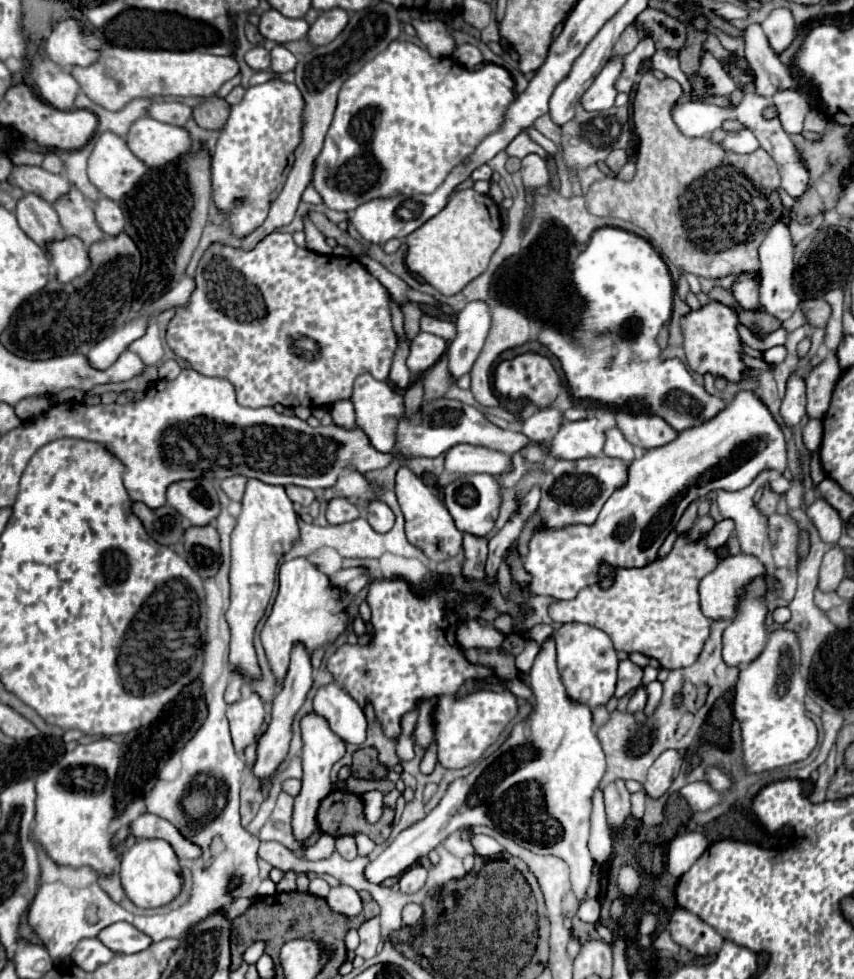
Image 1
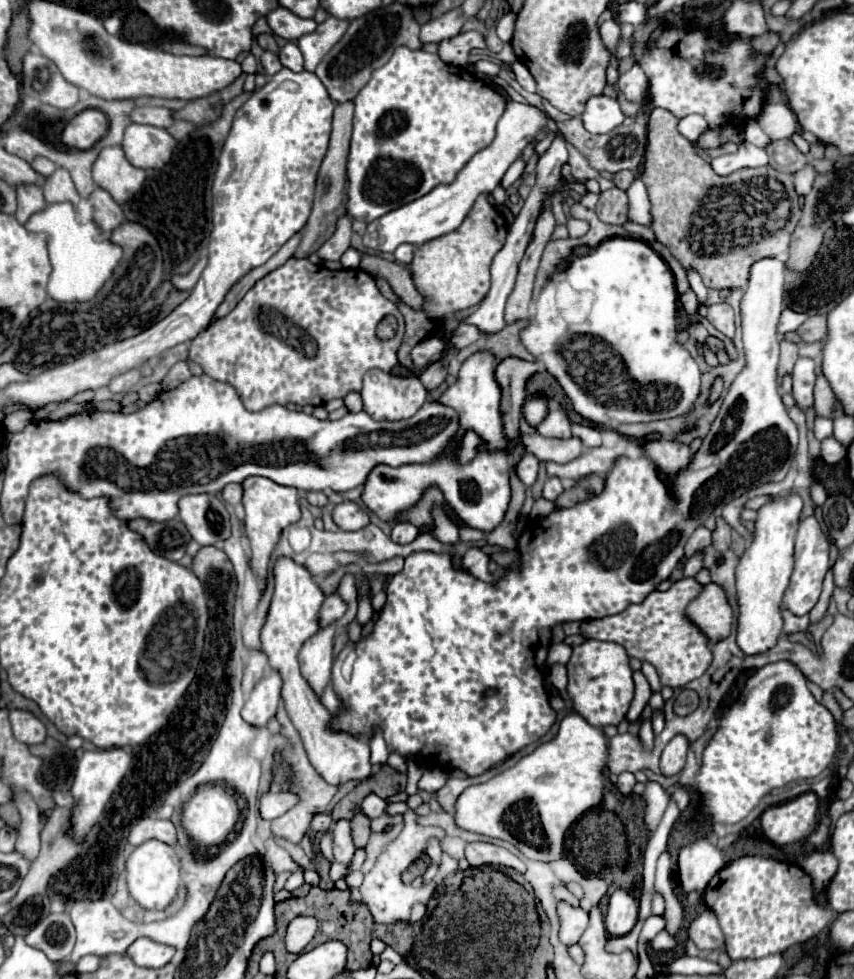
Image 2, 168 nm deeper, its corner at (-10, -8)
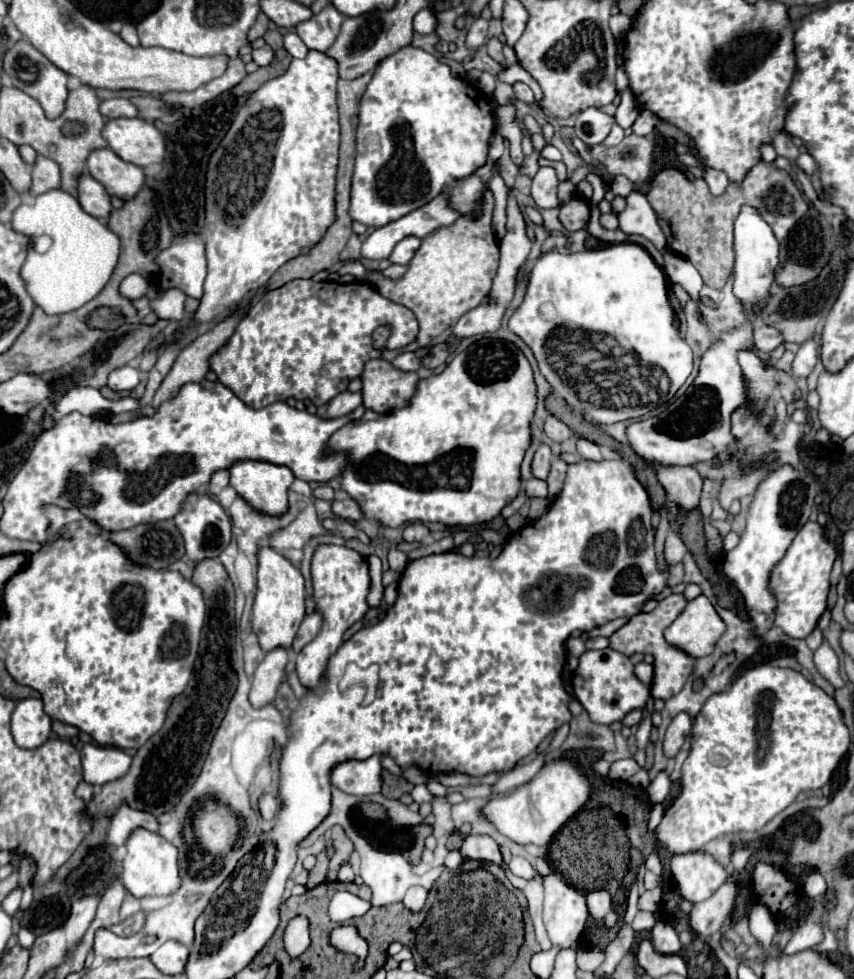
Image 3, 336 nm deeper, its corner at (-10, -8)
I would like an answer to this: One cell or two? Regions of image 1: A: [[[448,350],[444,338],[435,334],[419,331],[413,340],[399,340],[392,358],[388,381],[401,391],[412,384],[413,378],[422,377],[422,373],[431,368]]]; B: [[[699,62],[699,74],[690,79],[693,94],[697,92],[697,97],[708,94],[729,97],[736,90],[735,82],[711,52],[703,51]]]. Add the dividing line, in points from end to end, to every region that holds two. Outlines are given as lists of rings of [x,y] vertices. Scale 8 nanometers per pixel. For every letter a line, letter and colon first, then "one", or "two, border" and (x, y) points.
A: two, border (410, 341), (405, 362), (413, 377)
B: one

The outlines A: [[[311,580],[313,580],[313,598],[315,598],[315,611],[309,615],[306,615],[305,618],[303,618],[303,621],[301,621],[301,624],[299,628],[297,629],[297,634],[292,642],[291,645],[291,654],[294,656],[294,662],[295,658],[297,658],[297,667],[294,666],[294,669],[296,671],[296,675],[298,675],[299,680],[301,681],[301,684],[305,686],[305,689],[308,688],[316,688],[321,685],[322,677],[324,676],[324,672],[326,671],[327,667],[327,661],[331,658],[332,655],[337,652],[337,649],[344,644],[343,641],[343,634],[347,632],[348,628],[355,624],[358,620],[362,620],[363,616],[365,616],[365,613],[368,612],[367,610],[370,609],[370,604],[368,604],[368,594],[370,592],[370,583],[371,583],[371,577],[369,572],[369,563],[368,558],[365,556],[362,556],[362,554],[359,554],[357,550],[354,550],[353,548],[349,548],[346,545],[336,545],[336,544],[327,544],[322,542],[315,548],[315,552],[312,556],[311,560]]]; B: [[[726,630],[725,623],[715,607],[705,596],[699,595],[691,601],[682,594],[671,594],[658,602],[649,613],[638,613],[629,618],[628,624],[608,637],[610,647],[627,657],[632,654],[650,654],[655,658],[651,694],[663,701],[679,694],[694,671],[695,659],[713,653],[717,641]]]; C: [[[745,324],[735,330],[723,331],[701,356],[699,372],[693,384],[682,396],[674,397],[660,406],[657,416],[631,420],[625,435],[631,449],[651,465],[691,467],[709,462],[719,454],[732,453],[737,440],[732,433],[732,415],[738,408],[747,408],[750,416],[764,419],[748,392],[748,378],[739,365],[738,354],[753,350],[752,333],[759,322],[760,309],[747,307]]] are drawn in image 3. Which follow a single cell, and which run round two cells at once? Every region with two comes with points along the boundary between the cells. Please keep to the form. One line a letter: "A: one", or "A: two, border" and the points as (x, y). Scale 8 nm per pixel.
A: two, border (315, 611), (321, 616), (321, 626), (316, 634), (294, 654)
B: two, border (687, 600), (682, 610), (663, 631), (663, 636), (668, 643), (684, 651), (694, 659)
C: one

